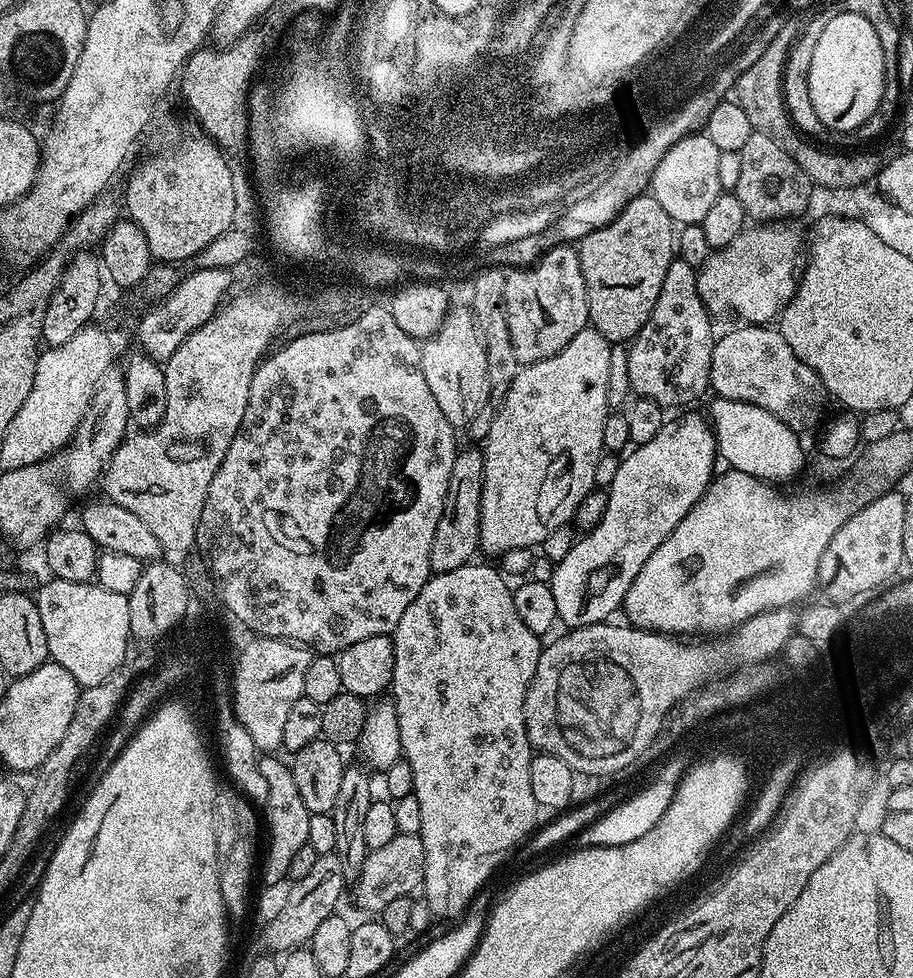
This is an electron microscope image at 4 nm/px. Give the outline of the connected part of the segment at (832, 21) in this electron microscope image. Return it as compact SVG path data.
M837 11L829 15L810 58L808 85L814 114L822 118L825 129L852 132L856 128L857 131L879 112L884 89L882 42L878 42L874 26L870 26L862 14Z

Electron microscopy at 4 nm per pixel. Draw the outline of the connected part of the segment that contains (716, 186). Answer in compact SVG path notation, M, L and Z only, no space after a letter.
M697 134L682 138L678 146L658 162L658 170L654 170L650 195L666 210L666 214L671 218L673 225L683 226L686 224L699 224L702 218L710 210L714 198L721 194L720 183L718 182L718 158L721 152L714 142L710 142L707 134Z

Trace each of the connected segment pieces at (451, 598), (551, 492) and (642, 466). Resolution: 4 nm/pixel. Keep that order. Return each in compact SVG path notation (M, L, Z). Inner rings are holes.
M473 562L466 566L458 566L458 570L437 572L429 576L426 586L422 586L418 598L414 598L414 602L410 602L410 606L406 606L406 614L402 614L402 618L398 618L398 626L391 635L394 646L394 678L390 689L390 699L395 704L398 714L400 751L414 774L412 790L418 798L418 807L422 810L422 826L418 833L422 846L425 847L422 896L428 901L428 909L436 918L440 918L440 916L459 917L477 892L488 884L486 882L491 878L492 871L520 843L521 847L533 835L534 829L537 827L538 806L534 802L534 790L530 790L530 762L534 749L526 734L524 703L526 702L526 690L530 686L530 682L534 678L534 670L538 666L542 640L537 633L530 630L530 626L526 626L526 622L522 622L522 618L518 618L518 610L514 607L512 593L513 589L508 588L503 574L488 564Z
M591 326L578 330L574 338L556 356L542 362L525 364L510 382L508 392L499 401L490 434L482 441L484 478L480 511L479 551L500 556L515 548L532 548L552 536L556 528L571 521L577 506L597 487L596 471L600 455L605 455L602 430L610 415L607 387L614 359L613 341Z
M684 414L673 415L676 416L673 420L672 417L665 419L664 425L650 442L635 445L623 457L625 460L617 466L612 476L612 485L606 488L606 514L602 514L598 526L587 529L581 535L584 537L560 561L555 561L550 587L554 594L556 615L559 623L565 624L565 629L603 624L615 617L612 615L621 611L626 590L630 590L630 582L634 582L634 578L638 578L638 570L646 566L646 558L650 558L650 554L654 554L654 550L666 542L674 526L678 526L678 522L690 514L692 507L704 497L704 491L712 483L718 465L716 436L712 433L712 425L703 415L680 415Z

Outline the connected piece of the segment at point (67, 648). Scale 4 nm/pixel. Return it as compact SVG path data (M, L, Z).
M48 578L34 592L34 599L38 615L42 617L42 630L46 630L51 663L67 670L81 689L106 682L106 678L122 665L133 639L127 596L114 594L95 582L83 584Z

